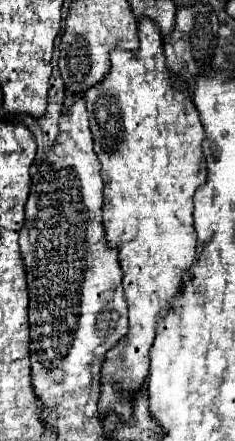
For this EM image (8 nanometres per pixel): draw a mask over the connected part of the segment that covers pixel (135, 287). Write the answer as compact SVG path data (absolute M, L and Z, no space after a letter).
M147 19L139 21L139 49L135 53L131 51L123 51L123 49L115 49L111 51L111 65L113 71L103 79L103 83L99 83L99 87L91 89L85 93L87 99L87 111L89 111L89 123L91 123L91 133L93 133L93 143L95 143L95 153L99 157L101 163L101 177L103 177L103 227L105 227L105 237L107 237L107 247L115 247L119 253L119 265L123 271L123 291L125 291L125 299L127 299L127 307L129 307L129 331L127 335L115 343L111 347L111 351L107 351L103 367L101 367L101 397L99 397L99 419L105 419L105 415L109 411L117 413L117 417L121 421L129 421L133 415L133 399L135 395L145 387L145 379L147 379L147 363L149 363L149 347L153 345L155 339L155 331L157 331L157 323L161 315L167 315L167 311L171 311L171 299L181 295L181 285L183 285L183 277L189 271L191 263L195 263L195 247L197 247L197 235L193 229L193 193L195 189L199 189L201 185L205 185L205 177L207 177L207 165L205 165L205 157L201 151L201 141L205 137L201 121L199 121L199 111L191 99L191 93L187 95L179 95L179 91L175 91L175 87L171 87L171 75L167 75L167 67L165 67L165 53L163 53L163 41L159 39L159 31L155 31L153 23L147 23Z

